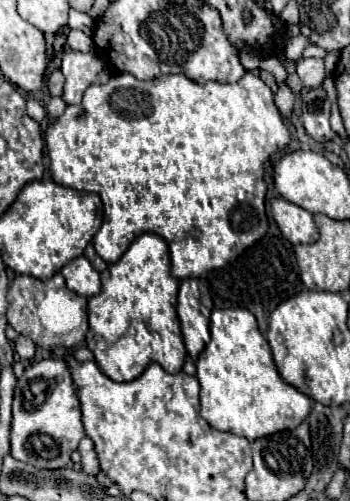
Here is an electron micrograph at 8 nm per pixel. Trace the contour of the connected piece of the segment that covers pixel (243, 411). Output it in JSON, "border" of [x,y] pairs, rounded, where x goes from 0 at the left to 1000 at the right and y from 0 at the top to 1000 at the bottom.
{"border":[[[623,617],[606,621],[600,637],[600,685],[571,701],[560,717],[560,752],[571,760],[571,828],[623,860],[651,860],[669,868],[691,868],[709,880],[731,880],[743,872],[840,856],[851,852],[886,824],[886,796],[811,764],[794,749],[789,729],[777,721],[777,701],[754,669],[731,649],[731,633],[703,617]]]}

